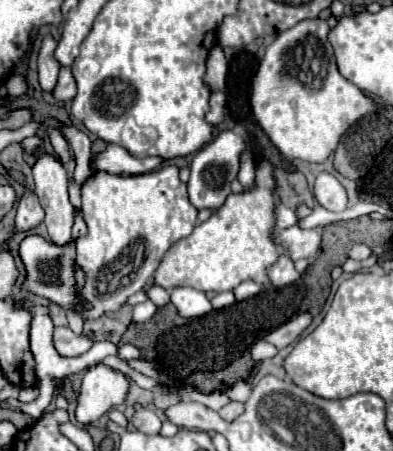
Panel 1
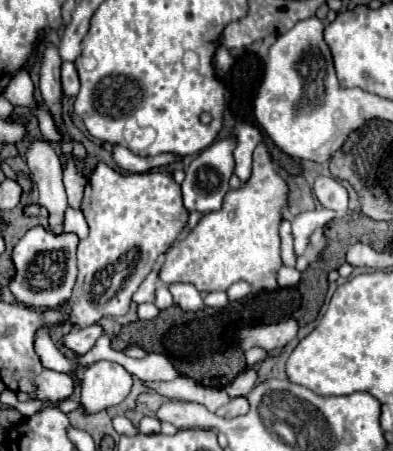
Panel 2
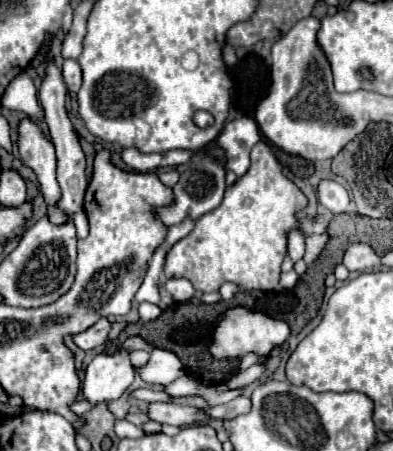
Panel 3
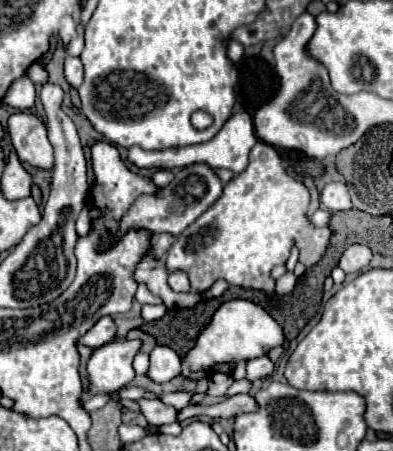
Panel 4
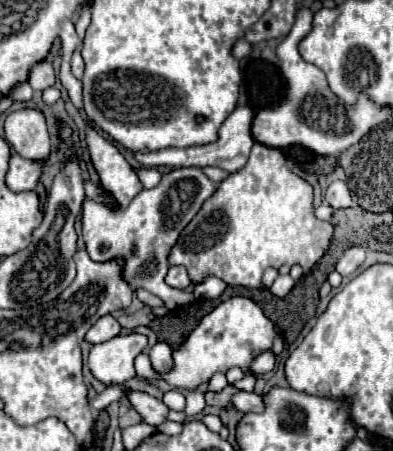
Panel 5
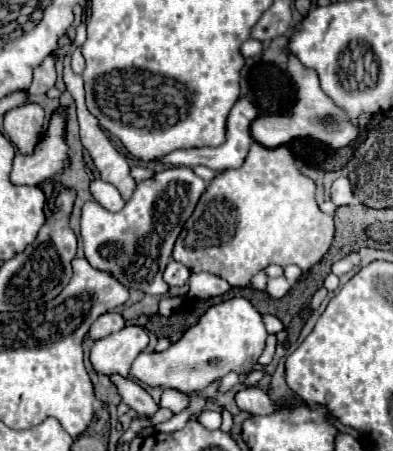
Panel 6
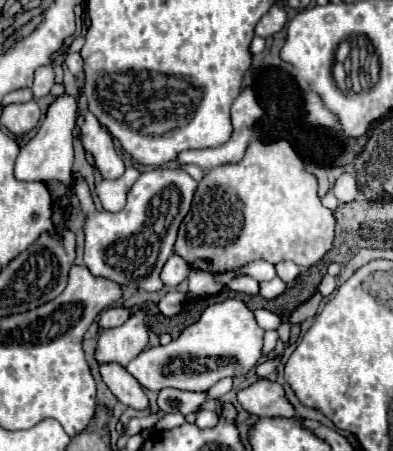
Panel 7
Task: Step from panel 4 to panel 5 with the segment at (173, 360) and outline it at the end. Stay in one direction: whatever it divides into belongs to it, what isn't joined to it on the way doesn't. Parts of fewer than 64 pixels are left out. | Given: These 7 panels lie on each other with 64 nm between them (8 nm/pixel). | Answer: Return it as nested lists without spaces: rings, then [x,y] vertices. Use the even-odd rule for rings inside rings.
[[[166,342],[152,346],[152,350],[150,350],[150,360],[152,360],[152,364],[154,364],[154,370],[164,372],[164,368],[170,368],[170,366],[172,366],[172,356],[170,356],[170,352],[172,352],[172,348],[170,348]]]

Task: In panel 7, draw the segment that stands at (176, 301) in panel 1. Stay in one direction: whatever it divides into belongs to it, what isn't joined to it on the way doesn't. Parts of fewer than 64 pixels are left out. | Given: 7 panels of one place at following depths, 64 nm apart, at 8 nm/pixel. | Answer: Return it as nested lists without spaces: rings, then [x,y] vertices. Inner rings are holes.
[[[172,254],[172,256],[168,258],[168,262],[164,264],[160,278],[162,278],[162,282],[164,282],[166,286],[178,286],[178,284],[188,276],[188,272],[190,272],[188,262],[186,262],[182,256]]]

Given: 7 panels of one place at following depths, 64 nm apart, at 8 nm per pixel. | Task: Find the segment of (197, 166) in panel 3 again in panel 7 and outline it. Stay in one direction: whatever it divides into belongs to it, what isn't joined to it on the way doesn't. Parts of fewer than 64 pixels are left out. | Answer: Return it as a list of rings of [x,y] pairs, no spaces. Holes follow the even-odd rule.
[[[158,168],[142,172],[128,192],[128,202],[124,210],[112,214],[112,212],[96,212],[86,180],[76,178],[74,192],[80,200],[82,212],[86,212],[84,266],[96,278],[108,278],[122,286],[132,282],[132,286],[148,292],[160,290],[164,286],[160,280],[160,268],[172,254],[178,226],[188,214],[194,190],[196,180],[192,180],[182,170]]]

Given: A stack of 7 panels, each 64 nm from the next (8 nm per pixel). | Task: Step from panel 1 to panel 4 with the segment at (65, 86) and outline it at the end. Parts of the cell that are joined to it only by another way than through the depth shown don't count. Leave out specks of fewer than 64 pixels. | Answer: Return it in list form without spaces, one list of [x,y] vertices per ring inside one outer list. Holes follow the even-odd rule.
[[[66,56],[64,62],[64,76],[68,80],[68,84],[72,84],[74,88],[78,88],[82,84],[82,60],[74,58],[74,56]]]

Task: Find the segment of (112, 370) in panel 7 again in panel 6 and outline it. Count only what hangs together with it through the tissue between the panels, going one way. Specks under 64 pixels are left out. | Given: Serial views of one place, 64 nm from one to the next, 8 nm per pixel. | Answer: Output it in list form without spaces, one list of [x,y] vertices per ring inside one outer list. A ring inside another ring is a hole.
[[[110,374],[108,378],[118,388],[122,402],[128,404],[132,410],[136,410],[140,416],[150,416],[158,410],[158,406],[150,398],[150,394],[144,388],[140,388],[132,378],[124,378],[120,374]]]

